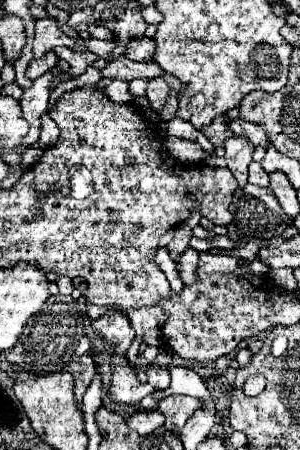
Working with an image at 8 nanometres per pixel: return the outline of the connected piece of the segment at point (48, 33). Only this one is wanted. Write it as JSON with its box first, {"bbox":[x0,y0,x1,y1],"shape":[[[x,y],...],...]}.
{"bbox":[33,18,75,56],"shape":[[[41,18],[35,22],[35,38],[33,38],[33,56],[45,56],[55,46],[73,46],[75,40],[69,38],[53,18]]]}

